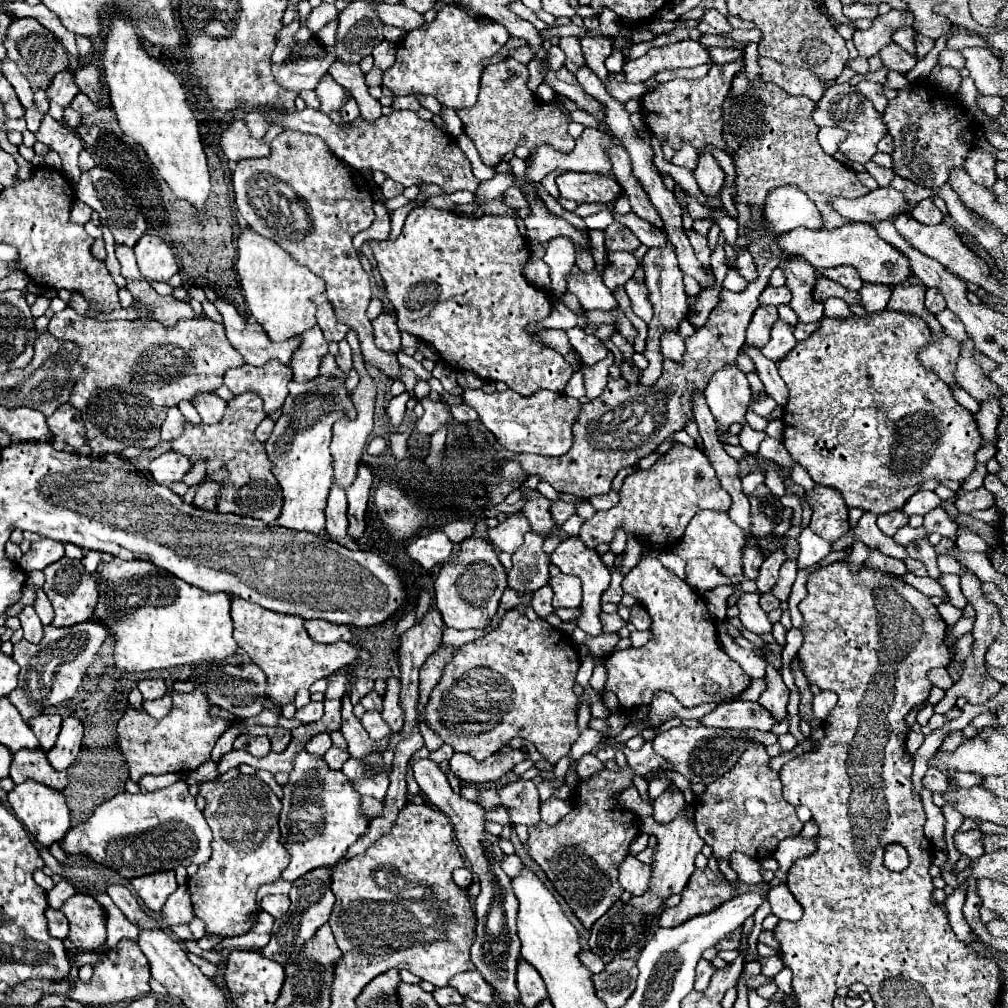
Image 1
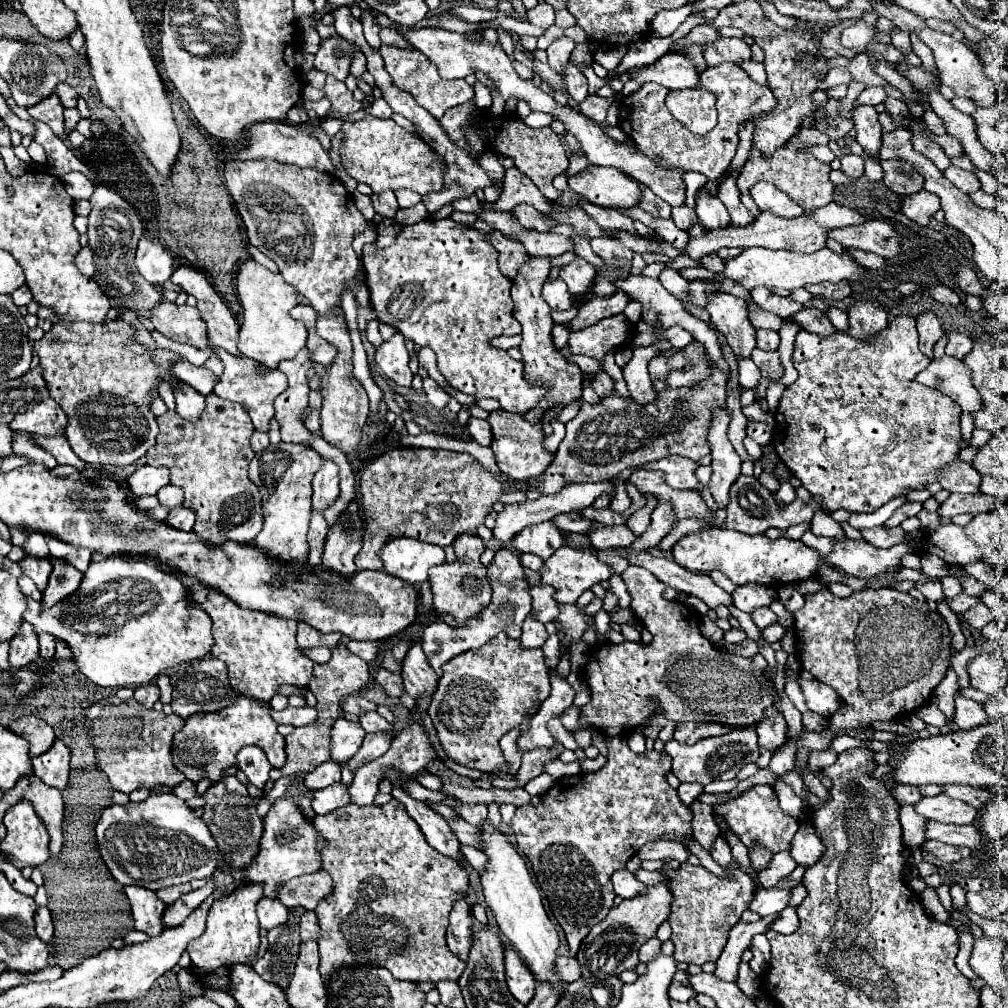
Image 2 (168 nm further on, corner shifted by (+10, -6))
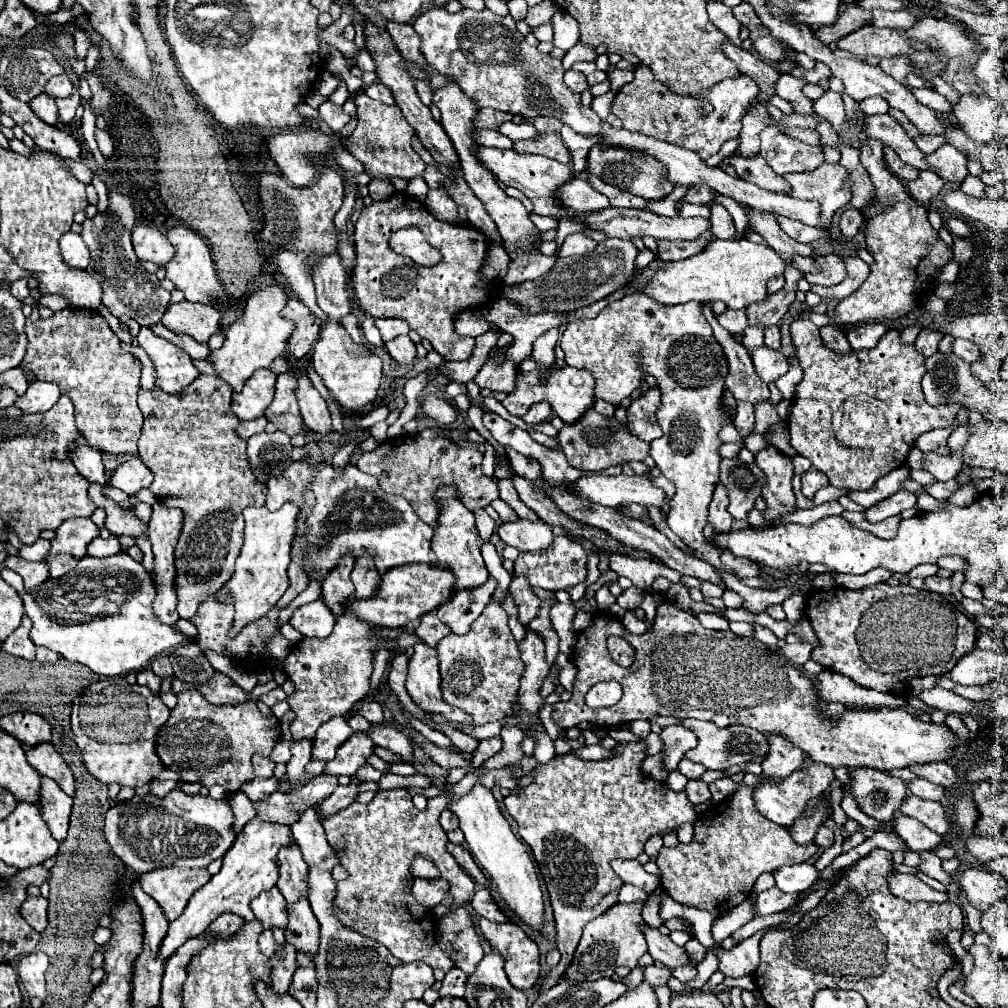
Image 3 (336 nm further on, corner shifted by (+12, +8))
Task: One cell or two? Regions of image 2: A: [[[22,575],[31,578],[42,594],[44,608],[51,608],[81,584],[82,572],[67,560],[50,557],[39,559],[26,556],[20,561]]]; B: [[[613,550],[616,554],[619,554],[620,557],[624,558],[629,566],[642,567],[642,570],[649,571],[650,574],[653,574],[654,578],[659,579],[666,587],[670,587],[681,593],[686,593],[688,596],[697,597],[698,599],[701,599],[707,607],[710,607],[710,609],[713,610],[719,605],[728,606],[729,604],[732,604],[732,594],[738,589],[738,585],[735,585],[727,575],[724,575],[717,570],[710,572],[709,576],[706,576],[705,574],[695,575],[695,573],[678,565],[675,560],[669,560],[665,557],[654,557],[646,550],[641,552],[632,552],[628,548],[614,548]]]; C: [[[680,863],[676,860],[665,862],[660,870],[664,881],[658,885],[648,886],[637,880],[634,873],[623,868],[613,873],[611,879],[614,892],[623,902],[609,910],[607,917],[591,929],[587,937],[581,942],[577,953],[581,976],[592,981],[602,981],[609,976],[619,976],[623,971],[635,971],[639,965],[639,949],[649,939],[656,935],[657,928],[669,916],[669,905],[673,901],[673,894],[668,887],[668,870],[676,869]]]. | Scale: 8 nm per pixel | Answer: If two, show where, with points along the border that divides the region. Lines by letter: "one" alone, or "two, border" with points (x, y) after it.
A: two, border (50, 558), (52, 570), (48, 576), (46, 587), (41, 593)
B: two, border (710, 576), (716, 584), (731, 594)
C: two, border (648, 886), (644, 894), (623, 900)

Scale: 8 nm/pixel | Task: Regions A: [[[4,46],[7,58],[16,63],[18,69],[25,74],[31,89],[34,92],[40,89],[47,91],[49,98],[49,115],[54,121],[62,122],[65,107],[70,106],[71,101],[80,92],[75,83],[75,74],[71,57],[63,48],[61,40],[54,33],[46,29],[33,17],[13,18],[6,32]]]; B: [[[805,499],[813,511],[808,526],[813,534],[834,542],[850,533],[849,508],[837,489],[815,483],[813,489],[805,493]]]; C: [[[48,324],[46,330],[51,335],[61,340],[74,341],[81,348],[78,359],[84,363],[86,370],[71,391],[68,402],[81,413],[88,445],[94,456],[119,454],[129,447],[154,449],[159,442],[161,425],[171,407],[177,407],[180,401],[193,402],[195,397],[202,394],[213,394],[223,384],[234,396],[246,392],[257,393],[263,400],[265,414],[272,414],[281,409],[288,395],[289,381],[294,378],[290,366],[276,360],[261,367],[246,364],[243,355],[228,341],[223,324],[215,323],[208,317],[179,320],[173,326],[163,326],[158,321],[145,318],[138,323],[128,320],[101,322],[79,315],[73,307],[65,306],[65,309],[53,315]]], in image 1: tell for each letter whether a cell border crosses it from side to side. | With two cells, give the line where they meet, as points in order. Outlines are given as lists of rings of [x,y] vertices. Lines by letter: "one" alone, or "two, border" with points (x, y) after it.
A: two, border (71, 67), (57, 72), (51, 78), (46, 90)
B: one
C: two, border (245, 364), (231, 367), (223, 375), (224, 383)

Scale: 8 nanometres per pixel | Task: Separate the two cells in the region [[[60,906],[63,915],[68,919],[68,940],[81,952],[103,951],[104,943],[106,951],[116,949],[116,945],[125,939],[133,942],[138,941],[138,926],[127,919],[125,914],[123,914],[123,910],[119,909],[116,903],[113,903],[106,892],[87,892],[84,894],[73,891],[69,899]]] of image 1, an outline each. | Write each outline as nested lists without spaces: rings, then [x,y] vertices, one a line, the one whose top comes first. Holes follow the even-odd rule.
[[[73,891],[64,901],[60,910],[69,924],[68,940],[81,952],[103,951],[107,940],[108,914],[105,908],[95,901],[93,893]]]
[[[106,892],[93,893],[95,901],[100,903],[108,914],[107,920],[107,940],[105,942],[105,951],[116,949],[116,945],[122,940],[138,941],[139,928],[133,924],[123,910],[113,903]]]

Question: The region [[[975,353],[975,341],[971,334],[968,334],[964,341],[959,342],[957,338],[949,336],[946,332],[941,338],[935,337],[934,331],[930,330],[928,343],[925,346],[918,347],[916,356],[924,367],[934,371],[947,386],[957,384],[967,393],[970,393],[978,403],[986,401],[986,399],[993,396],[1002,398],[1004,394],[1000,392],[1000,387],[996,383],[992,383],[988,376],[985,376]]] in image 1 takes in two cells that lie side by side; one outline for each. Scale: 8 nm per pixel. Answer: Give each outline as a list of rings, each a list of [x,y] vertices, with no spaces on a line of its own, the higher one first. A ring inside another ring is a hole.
[[[930,330],[929,340],[925,346],[919,346],[916,356],[924,367],[934,371],[947,386],[956,384],[954,370],[960,353],[960,342],[957,338],[944,332],[943,337],[935,337]]]
[[[968,334],[964,341],[960,342],[960,353],[954,370],[956,384],[970,393],[978,403],[993,396],[1002,398],[1004,394],[1000,392],[1000,387],[985,376],[975,353],[974,337]]]

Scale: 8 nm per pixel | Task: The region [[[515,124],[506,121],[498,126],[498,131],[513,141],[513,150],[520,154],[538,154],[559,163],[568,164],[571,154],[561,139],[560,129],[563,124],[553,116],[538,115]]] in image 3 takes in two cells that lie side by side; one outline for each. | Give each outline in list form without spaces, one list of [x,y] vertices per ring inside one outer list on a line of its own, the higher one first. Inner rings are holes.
[[[538,115],[522,120],[537,129],[537,135],[529,139],[521,139],[513,142],[513,150],[520,154],[538,154],[559,163],[568,164],[571,161],[571,154],[561,139],[560,129],[563,124],[553,116]]]
[[[506,121],[498,126],[498,131],[510,138],[513,142],[521,139],[529,139],[537,135],[537,129],[528,123],[515,124],[512,121]]]

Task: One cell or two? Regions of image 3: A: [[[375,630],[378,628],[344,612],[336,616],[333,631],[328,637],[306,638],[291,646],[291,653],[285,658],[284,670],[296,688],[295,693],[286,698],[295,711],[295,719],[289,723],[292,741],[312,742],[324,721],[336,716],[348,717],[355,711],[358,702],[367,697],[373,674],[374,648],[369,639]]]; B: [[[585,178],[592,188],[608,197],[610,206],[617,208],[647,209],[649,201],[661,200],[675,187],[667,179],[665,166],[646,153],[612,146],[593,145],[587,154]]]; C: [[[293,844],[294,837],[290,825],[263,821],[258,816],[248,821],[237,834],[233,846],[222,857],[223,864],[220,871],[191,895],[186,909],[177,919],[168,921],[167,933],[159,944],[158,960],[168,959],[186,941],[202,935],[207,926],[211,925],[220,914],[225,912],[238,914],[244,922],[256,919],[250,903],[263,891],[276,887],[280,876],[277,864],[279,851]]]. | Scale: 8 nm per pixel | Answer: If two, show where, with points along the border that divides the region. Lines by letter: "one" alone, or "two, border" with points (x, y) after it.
A: one
B: two, border (585, 175), (588, 173), (593, 174), (607, 183), (611, 183), (614, 186), (649, 200)
C: one

